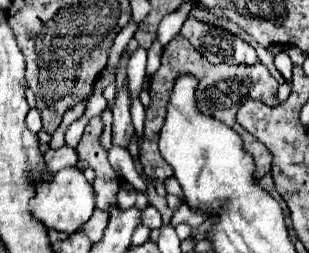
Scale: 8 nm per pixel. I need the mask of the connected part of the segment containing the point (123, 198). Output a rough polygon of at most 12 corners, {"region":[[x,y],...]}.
{"region":[[126,184],[118,192],[118,208],[132,208],[136,196]]}

